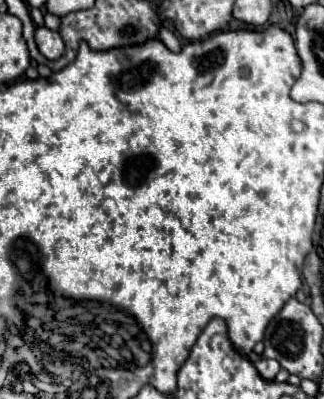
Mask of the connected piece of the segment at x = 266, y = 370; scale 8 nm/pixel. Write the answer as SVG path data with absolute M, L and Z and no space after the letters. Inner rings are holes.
M258 359L256 363L254 363L254 367L258 369L258 373L264 377L264 379L268 379L268 381L272 381L274 377L276 377L276 373L280 371L280 365L278 365L278 361L274 361L274 359Z

